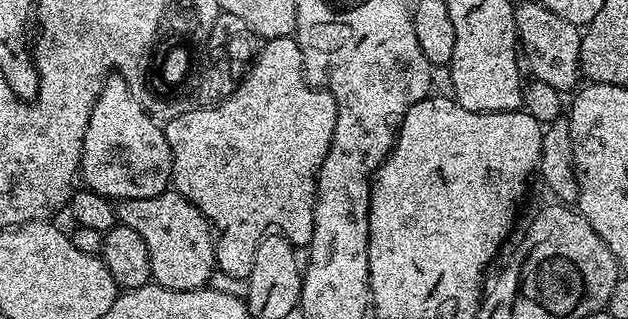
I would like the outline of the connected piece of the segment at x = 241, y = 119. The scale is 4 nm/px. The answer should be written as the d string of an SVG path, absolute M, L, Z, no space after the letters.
M296 36L291 37L271 37L262 44L253 66L241 80L241 84L232 95L225 101L220 101L218 105L208 107L189 107L183 115L175 119L164 122L163 128L165 138L169 144L169 150L173 156L173 176L171 185L176 192L182 193L189 202L196 207L213 227L215 240L217 242L217 269L226 272L230 279L248 279L251 275L251 267L255 263L255 247L265 238L265 234L276 231L281 236L288 239L294 247L308 246L313 228L315 227L315 203L317 202L317 176L321 170L323 159L327 151L333 145L335 135L335 119L337 118L337 104L335 99L325 89L318 89L310 85L305 78L305 68L303 67L303 54L297 42Z

